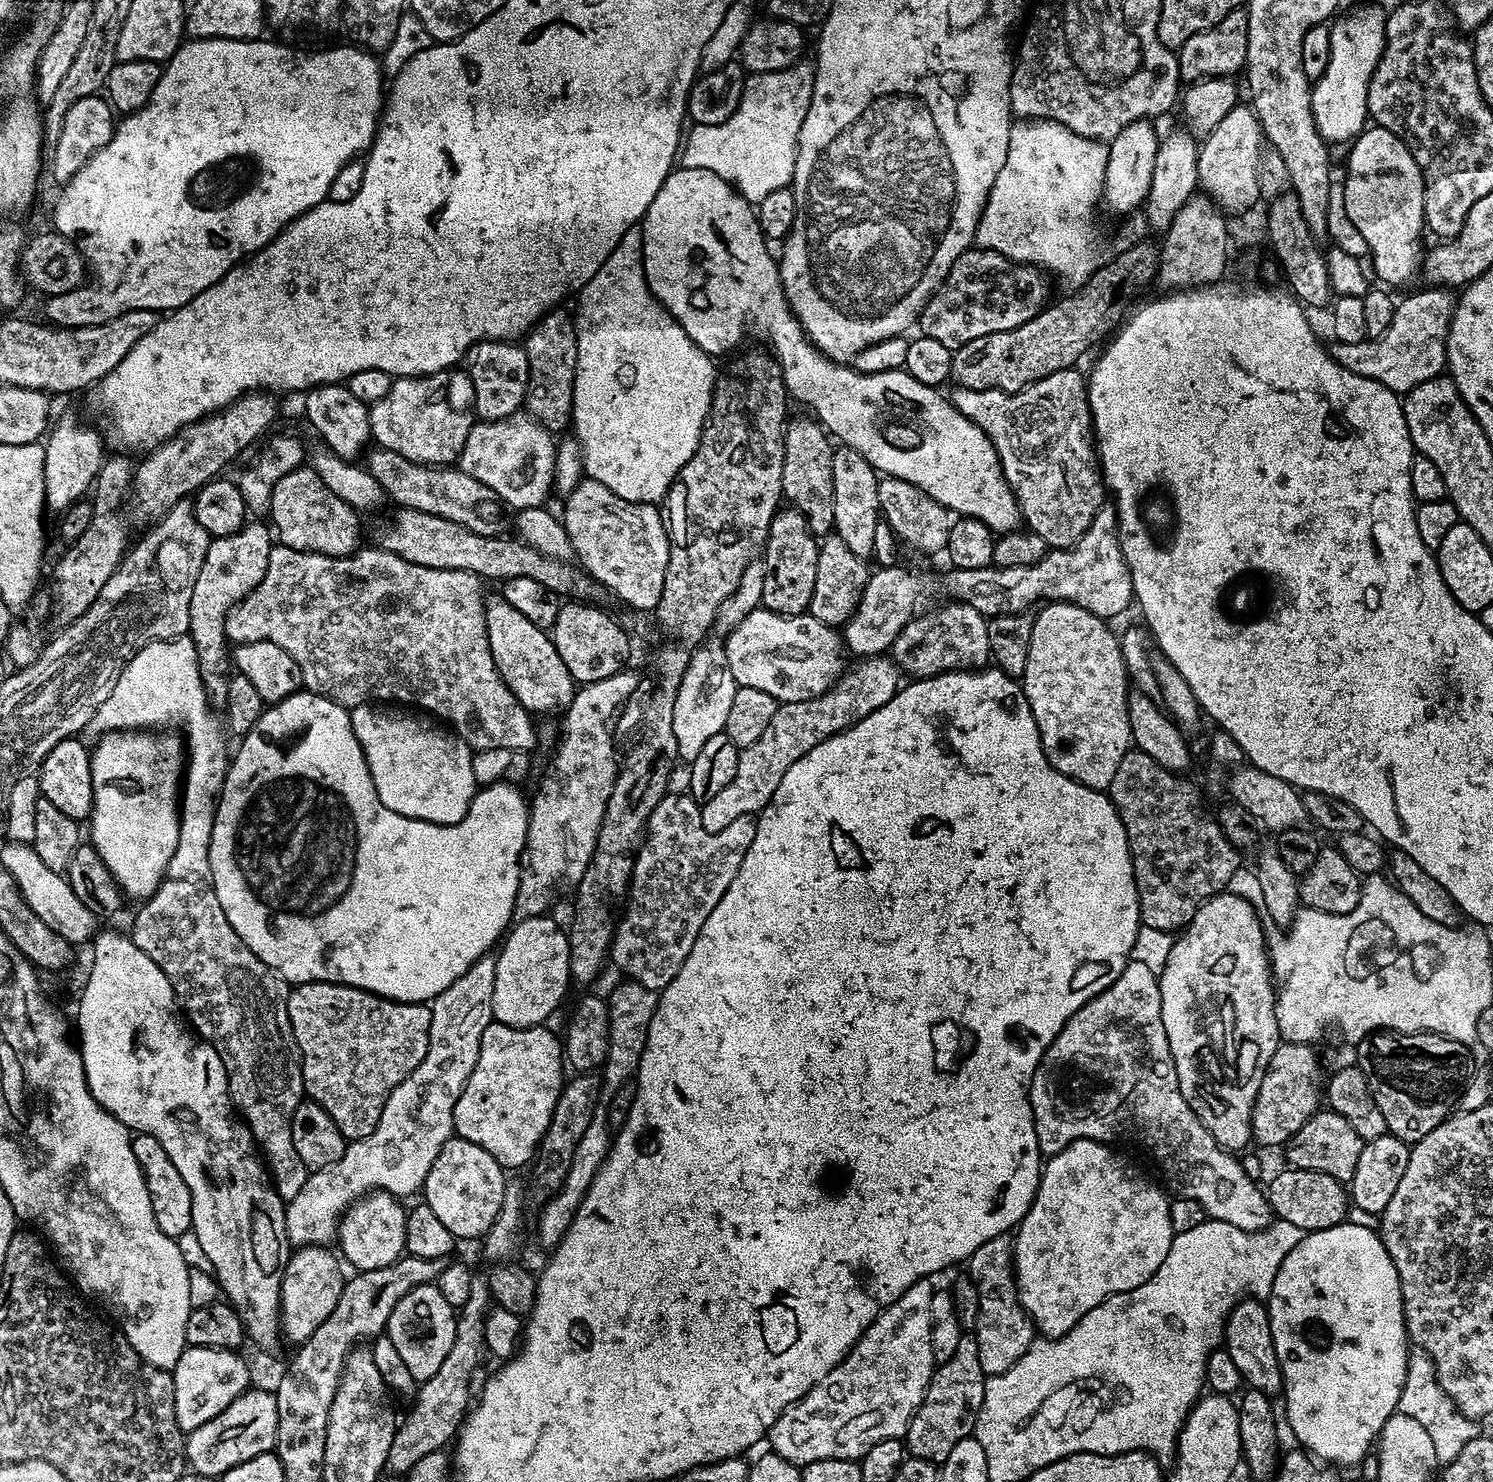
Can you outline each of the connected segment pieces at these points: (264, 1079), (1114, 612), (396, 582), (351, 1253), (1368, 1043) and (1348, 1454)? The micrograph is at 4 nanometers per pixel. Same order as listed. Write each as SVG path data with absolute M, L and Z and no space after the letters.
M196 878L165 879L156 893L137 908L140 909L130 929L132 941L138 950L142 950L142 954L149 956L160 967L166 978L170 978L177 1005L182 1009L187 1023L195 1029L201 1040L207 1040L218 1050L228 1071L228 1092L232 1096L232 1103L252 1131L252 1139L266 1161L272 1187L281 1200L293 1200L298 1190L306 1186L310 1170L306 1162L302 1162L298 1150L294 1150L292 1133L292 1115L301 1100L305 1099L306 1093L300 1048L296 1045L288 1017L289 985L273 968L266 966L266 962L262 962L262 958L258 958L258 954L254 954L254 950L250 950L250 946L238 938L238 934L234 934L234 926L226 922L226 914L222 914L222 906L218 906L218 898L207 883Z
M1108 502L1101 504L1094 514L1094 522L1090 522L1086 534L1082 534L1082 538L1078 538L1074 546L1051 549L1042 558L1042 562L1036 562L1034 566L1010 566L1009 568L989 566L978 570L957 568L949 573L944 580L944 592L948 598L961 604L974 606L974 610L978 610L989 618L1027 613L1028 607L1035 600L1040 600L1039 602L1059 602L1082 606L1082 610L1090 610L1090 614L1112 622L1115 621L1115 616L1122 615L1128 607L1133 607L1134 604L1130 570L1126 566L1126 558L1120 549L1120 527L1116 521L1116 509Z
M276 546L270 554L270 562L266 566L266 574L262 582L258 582L258 586L254 586L250 594L242 597L229 610L228 615L224 617L224 629L233 645L269 640L274 642L274 646L282 646L282 650L286 650L286 654L290 654L290 658L298 662L298 670L302 670L304 688L338 702L343 708L351 710L359 704L399 702L404 706L415 706L439 718L476 752L491 748L505 748L515 752L531 753L532 747L536 744L536 728L532 725L533 717L520 705L518 698L514 698L514 694L498 674L498 666L494 666L494 658L490 654L490 638L486 638L486 610L484 609L486 591L484 592L483 586L485 587L481 577L472 572L418 566L414 562L406 562L406 558L398 558L398 554L385 552L379 546L361 547L351 556L327 556L317 552L303 552Z
M371 1191L348 1207L338 1225L338 1252L345 1261L353 1264L356 1272L378 1270L390 1266L405 1255L406 1208L389 1192Z
M1381 1030L1375 1033L1375 1035L1369 1034L1365 1036L1363 1040L1355 1045L1355 1048L1356 1056L1360 1059L1357 1060L1358 1066L1366 1074L1368 1085L1372 1091L1372 1097L1374 1098L1374 1102L1378 1102L1378 1110L1382 1110L1382 1118L1386 1118L1386 1126L1388 1127L1389 1133L1405 1142L1415 1142L1426 1138L1426 1134L1430 1134L1430 1130L1434 1130L1442 1121L1453 1115L1454 1109L1459 1105L1460 1096L1474 1076L1474 1071L1472 1071L1473 1049L1467 1044L1454 1042L1445 1036L1435 1036L1432 1032L1389 1032L1387 1030Z
M1335 1224L1326 1230L1318 1230L1304 1235L1302 1242L1286 1254L1286 1262L1278 1270L1278 1278L1274 1278L1271 1296L1267 1297L1266 1307L1270 1318L1270 1334L1274 1334L1274 1350L1278 1354L1278 1362L1282 1370L1284 1386L1282 1389L1282 1401L1284 1400L1284 1416L1288 1419L1288 1428L1296 1435L1296 1440L1303 1451L1311 1454L1321 1462L1327 1462L1332 1466L1340 1464L1359 1465L1365 1455L1373 1451L1377 1443L1382 1426L1400 1407L1402 1388L1406 1382L1406 1366L1410 1341L1408 1327L1404 1324L1404 1299L1400 1289L1398 1270L1381 1242L1379 1235L1372 1232L1364 1224Z

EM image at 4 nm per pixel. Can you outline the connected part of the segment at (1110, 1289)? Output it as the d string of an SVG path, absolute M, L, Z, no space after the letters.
M1076 1140L1070 1146L1063 1148L1058 1154L1047 1157L1040 1173L1040 1185L1036 1191L1034 1202L1014 1229L1012 1263L1016 1278L1016 1296L1020 1300L1020 1305L1024 1308L1025 1314L1031 1318L1035 1331L1041 1337L1065 1336L1083 1316L1090 1314L1090 1310L1094 1310L1094 1306L1098 1306L1106 1298L1142 1286L1142 1282L1149 1280L1158 1270L1158 1266L1162 1266L1162 1262L1166 1262L1166 1254L1170 1254L1174 1233L1170 1226L1169 1193L1163 1187L1160 1189L1154 1181L1147 1180L1134 1165L1127 1164L1118 1153L1111 1152L1108 1148L1111 1147L1099 1140Z

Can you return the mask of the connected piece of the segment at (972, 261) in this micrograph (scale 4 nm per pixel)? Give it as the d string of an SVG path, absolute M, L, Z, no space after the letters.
M973 246L954 262L944 283L920 312L916 323L919 333L956 351L976 338L1014 330L1030 322L1049 303L1047 279L1039 268L1007 260L989 248Z

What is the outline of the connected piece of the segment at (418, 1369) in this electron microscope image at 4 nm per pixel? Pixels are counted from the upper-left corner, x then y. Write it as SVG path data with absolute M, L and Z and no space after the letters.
M431 1283L412 1288L400 1299L390 1314L386 1334L390 1342L394 1342L394 1347L398 1349L402 1362L406 1362L413 1378L423 1382L438 1371L446 1354L450 1354L450 1346L454 1346L455 1329L456 1312L450 1302L442 1298L435 1283Z

